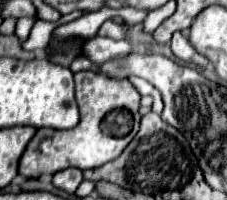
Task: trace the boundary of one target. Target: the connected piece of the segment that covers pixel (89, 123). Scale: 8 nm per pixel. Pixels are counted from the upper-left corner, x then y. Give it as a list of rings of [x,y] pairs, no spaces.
[[[76,72],[76,100],[80,106],[80,122],[72,130],[40,128],[26,152],[20,158],[24,178],[38,178],[42,174],[56,174],[64,168],[90,170],[104,166],[122,154],[134,140],[140,126],[140,94],[128,80],[110,80],[98,72]]]

